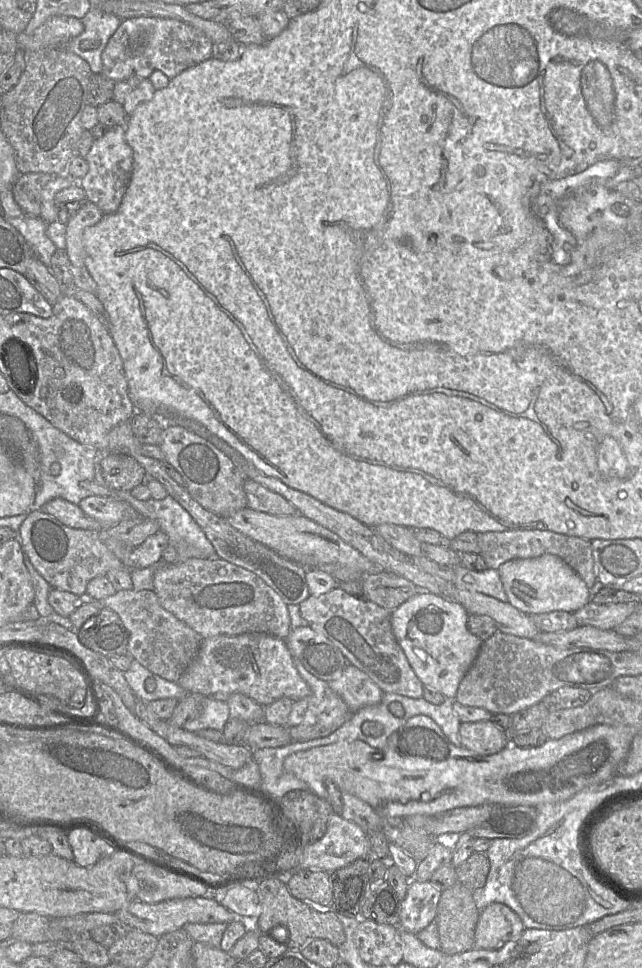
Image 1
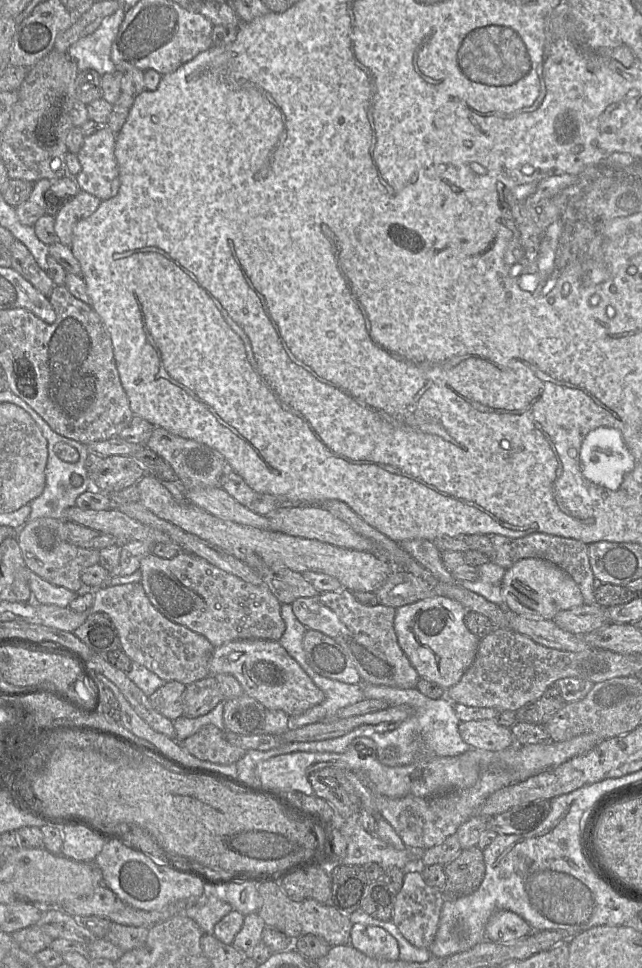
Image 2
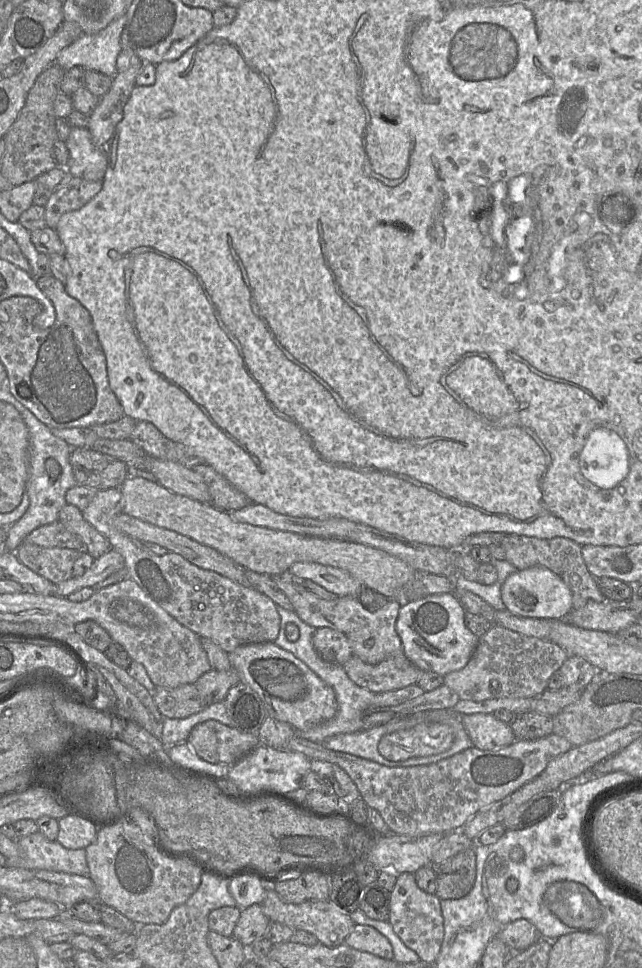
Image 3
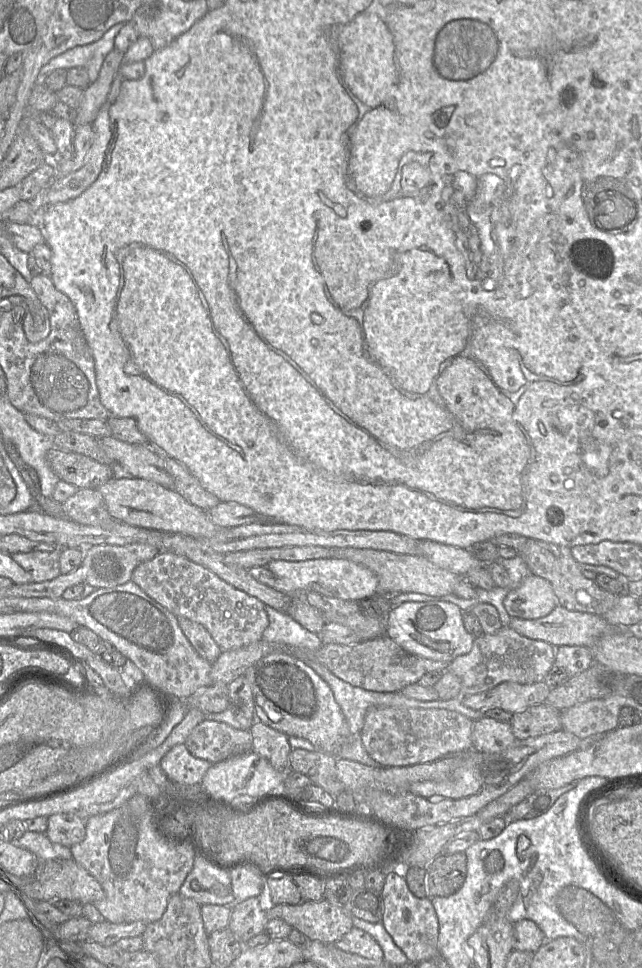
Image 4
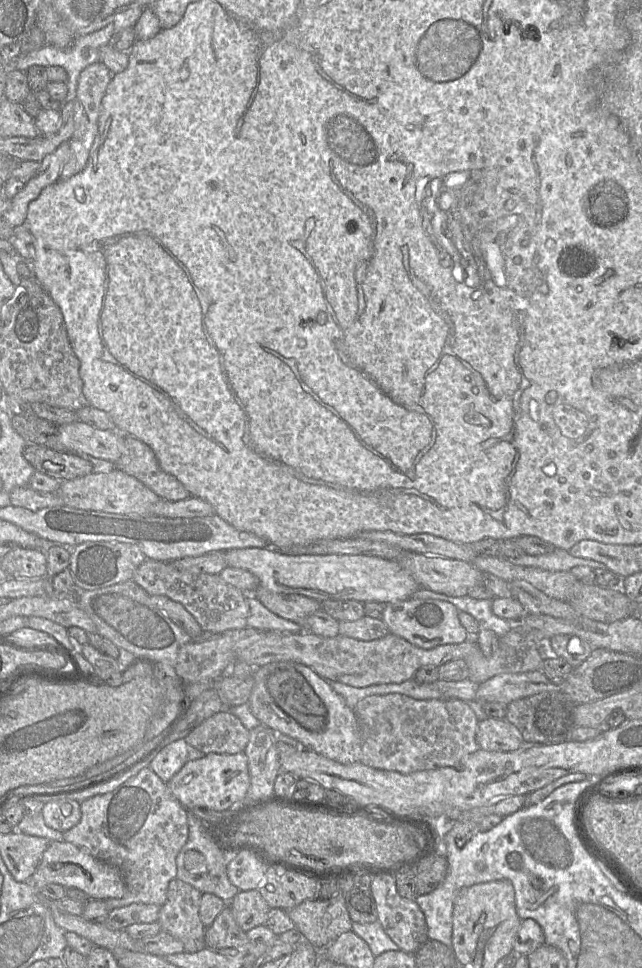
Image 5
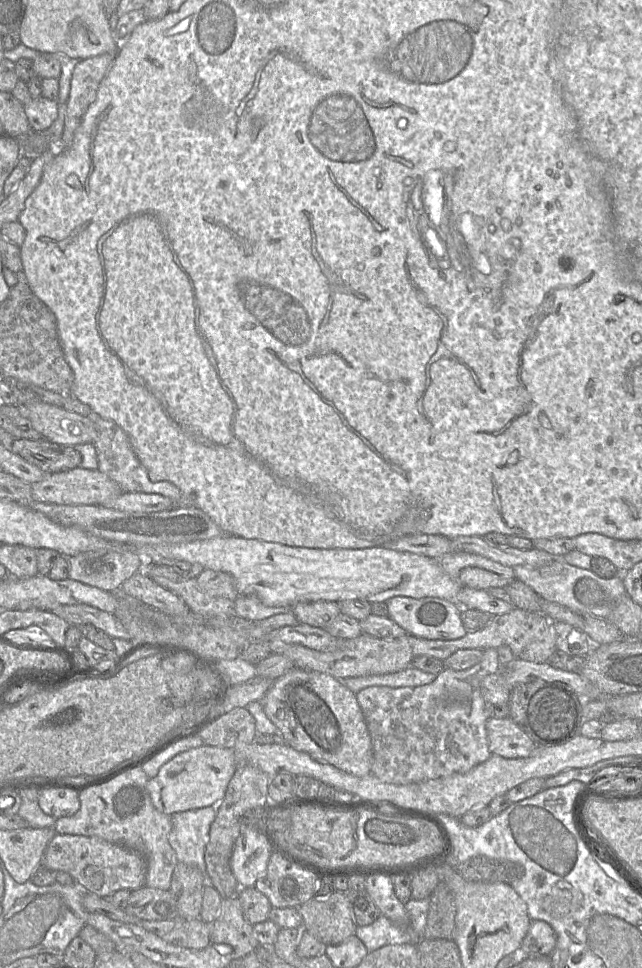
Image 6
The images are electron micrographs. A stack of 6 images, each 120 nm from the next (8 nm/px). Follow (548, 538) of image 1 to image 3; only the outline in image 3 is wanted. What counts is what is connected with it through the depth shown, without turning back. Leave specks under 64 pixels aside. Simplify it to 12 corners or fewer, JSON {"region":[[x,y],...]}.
{"region":[[506,535],[501,545],[517,570],[543,566],[572,592],[573,609],[607,600],[564,537]]}

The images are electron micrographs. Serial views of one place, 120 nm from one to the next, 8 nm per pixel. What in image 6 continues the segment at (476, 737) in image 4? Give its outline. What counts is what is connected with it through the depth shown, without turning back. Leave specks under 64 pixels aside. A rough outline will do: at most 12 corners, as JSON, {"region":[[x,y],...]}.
{"region":[[490,717],[491,755],[526,758],[537,748],[510,717]]}

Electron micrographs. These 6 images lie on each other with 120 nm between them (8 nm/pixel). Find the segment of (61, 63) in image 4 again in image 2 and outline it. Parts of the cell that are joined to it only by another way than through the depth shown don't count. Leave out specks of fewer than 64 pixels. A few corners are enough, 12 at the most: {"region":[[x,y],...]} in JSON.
{"region":[[123,6],[67,54],[79,71],[116,70],[111,47],[124,20]]}

